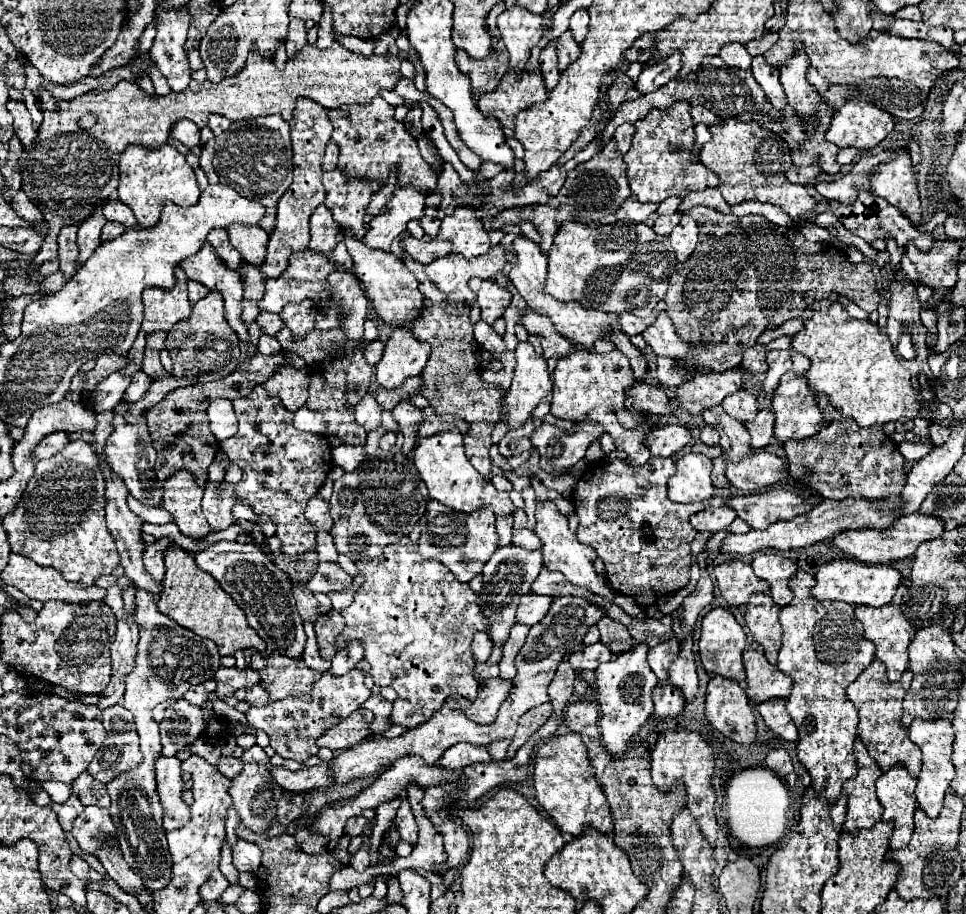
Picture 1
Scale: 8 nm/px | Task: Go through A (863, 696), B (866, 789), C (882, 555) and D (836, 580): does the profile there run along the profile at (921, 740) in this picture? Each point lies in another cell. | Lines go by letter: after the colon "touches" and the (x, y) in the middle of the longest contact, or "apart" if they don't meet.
A: touches (919, 750)
B: apart
C: apart
D: apart

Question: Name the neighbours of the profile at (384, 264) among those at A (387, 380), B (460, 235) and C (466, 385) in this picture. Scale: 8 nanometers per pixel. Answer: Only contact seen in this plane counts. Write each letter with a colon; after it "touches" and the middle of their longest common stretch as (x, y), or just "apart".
A: touches (404, 326)
B: apart
C: touches (417, 317)

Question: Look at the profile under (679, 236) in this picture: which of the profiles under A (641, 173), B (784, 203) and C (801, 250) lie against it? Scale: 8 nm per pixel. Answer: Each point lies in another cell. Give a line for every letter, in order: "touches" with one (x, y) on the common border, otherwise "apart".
A: apart
B: apart
C: touches (698, 236)

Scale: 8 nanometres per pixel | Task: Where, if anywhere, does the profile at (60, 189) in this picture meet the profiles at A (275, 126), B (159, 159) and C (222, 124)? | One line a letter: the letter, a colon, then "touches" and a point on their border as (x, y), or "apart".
A: touches (263, 116)
B: touches (121, 155)
C: touches (220, 115)

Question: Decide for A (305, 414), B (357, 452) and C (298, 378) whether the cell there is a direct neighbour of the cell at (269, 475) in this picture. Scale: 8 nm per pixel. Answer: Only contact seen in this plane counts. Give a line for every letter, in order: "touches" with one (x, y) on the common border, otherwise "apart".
A: touches (302, 430)
B: touches (331, 456)
C: touches (277, 398)

